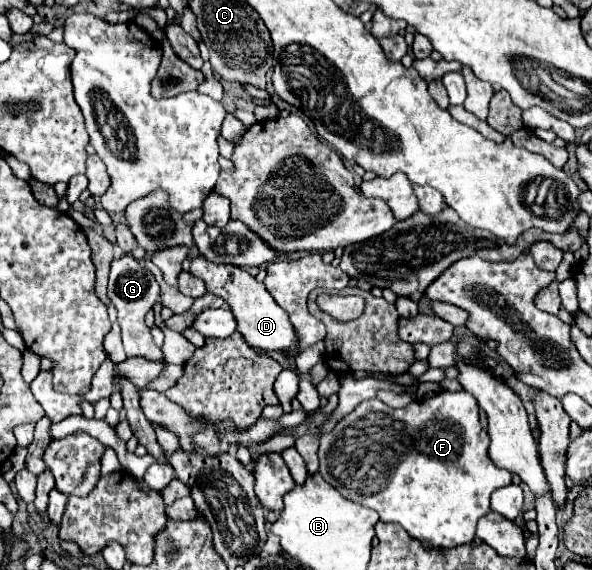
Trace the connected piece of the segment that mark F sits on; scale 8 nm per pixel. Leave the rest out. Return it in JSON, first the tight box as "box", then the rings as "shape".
{"box":[317,390,511,548],"shape":[[[443,390],[423,402],[411,402],[397,410],[389,408],[379,398],[363,400],[331,434],[317,436],[321,438],[319,474],[323,480],[345,498],[379,512],[383,522],[397,522],[409,536],[435,548],[453,548],[473,542],[477,520],[489,512],[491,494],[511,484],[511,472],[497,468],[487,454],[489,436],[479,422],[479,406],[467,392]]]}

